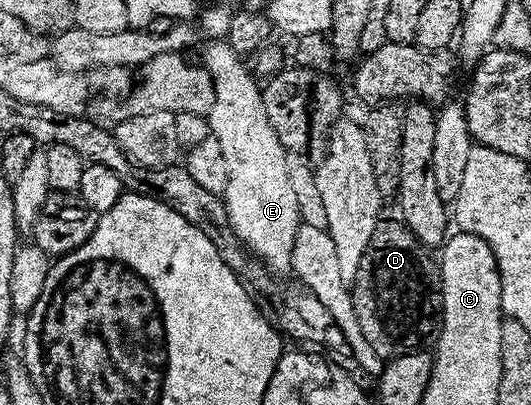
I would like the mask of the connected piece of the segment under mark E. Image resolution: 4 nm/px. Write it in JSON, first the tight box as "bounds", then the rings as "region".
{"bounds":[202,39,302,274],"region":[[[224,39],[213,40],[207,47],[208,58],[202,65],[212,76],[216,102],[206,116],[210,133],[218,140],[226,159],[228,182],[222,198],[229,223],[240,244],[261,264],[273,274],[288,273],[292,268],[294,239],[302,222],[294,187],[290,187],[285,142],[274,131],[266,115],[261,86],[256,86],[255,79],[240,62],[241,54],[235,53]]]}

